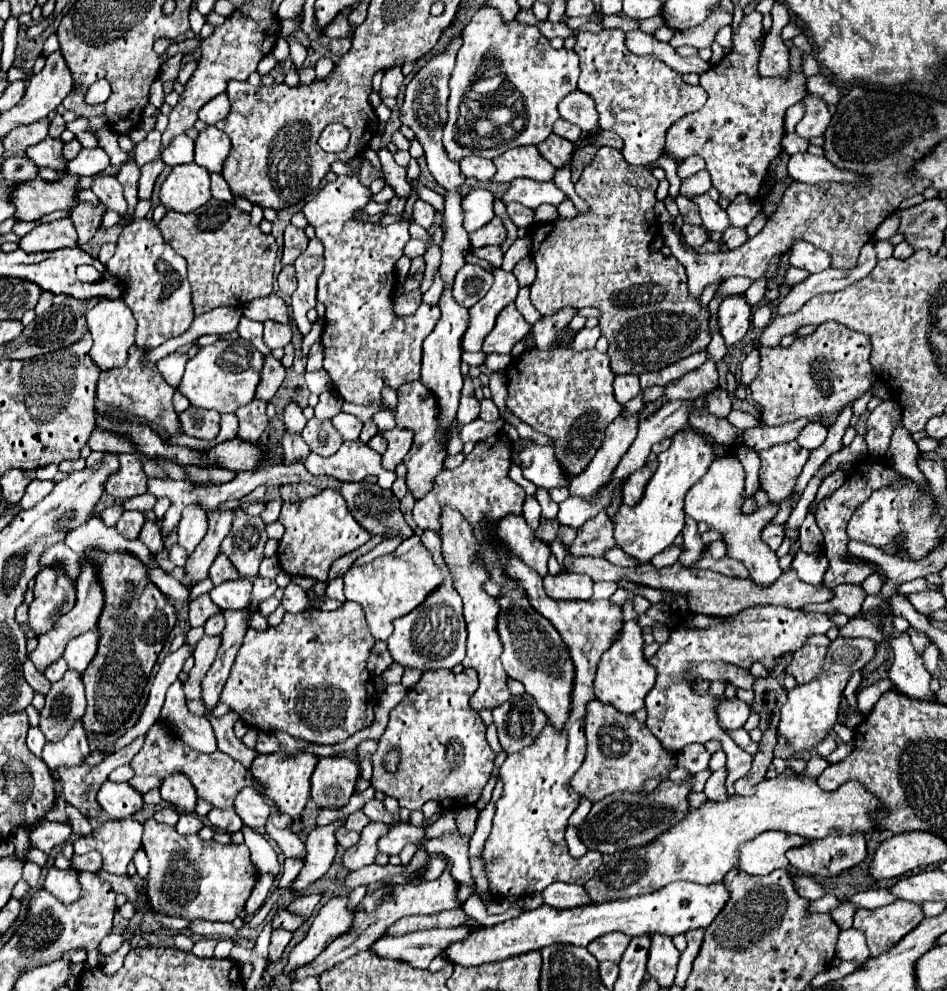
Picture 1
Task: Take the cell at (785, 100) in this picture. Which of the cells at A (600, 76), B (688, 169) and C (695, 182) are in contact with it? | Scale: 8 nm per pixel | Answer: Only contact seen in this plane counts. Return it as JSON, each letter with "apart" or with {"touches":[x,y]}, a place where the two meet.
{"A":{"touches":[686,114]},"B":{"touches":[700,156]},"C":{"touches":[710,177]}}

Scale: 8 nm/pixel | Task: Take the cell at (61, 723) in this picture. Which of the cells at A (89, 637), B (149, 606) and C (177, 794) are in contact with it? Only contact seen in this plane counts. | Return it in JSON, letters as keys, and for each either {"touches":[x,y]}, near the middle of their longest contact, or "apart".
{"A":{"touches":[74,670]},"B":{"touches":[84,695]},"C":"apart"}

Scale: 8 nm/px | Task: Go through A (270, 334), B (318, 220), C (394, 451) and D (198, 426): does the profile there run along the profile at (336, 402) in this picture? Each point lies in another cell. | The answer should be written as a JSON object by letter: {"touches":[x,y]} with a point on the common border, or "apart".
{"A":"apart","B":{"touches":[339,394]},"C":"apart","D":"apart"}

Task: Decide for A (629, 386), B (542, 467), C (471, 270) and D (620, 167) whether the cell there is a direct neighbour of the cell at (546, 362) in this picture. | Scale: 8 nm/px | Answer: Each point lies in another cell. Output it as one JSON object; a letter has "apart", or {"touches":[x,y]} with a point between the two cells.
{"A":{"touches":[613,393]},"B":{"touches":[560,463]},"C":"apart","D":{"touches":[609,364]}}

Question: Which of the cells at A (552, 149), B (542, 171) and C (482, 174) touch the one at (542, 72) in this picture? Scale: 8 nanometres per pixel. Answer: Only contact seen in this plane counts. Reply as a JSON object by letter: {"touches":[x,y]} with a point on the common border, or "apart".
{"A":{"touches":[544,139]},"B":{"touches":[514,147]},"C":{"touches":[466,155]}}

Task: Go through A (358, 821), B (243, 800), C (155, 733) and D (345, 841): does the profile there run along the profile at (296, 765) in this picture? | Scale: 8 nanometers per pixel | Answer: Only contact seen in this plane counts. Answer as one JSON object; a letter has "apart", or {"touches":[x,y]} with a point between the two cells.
{"A":"apart","B":{"touches":[265,798]},"C":{"touches":[249,776]},"D":"apart"}

